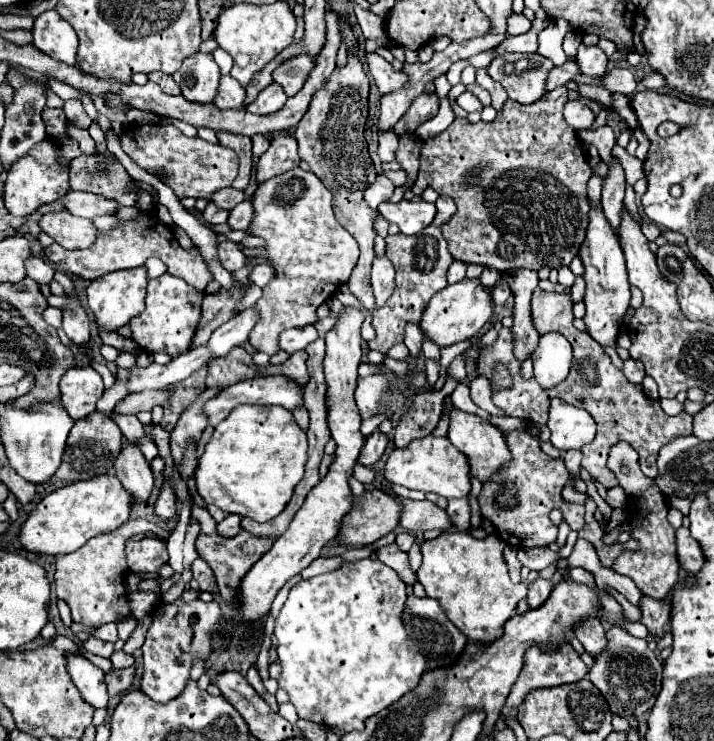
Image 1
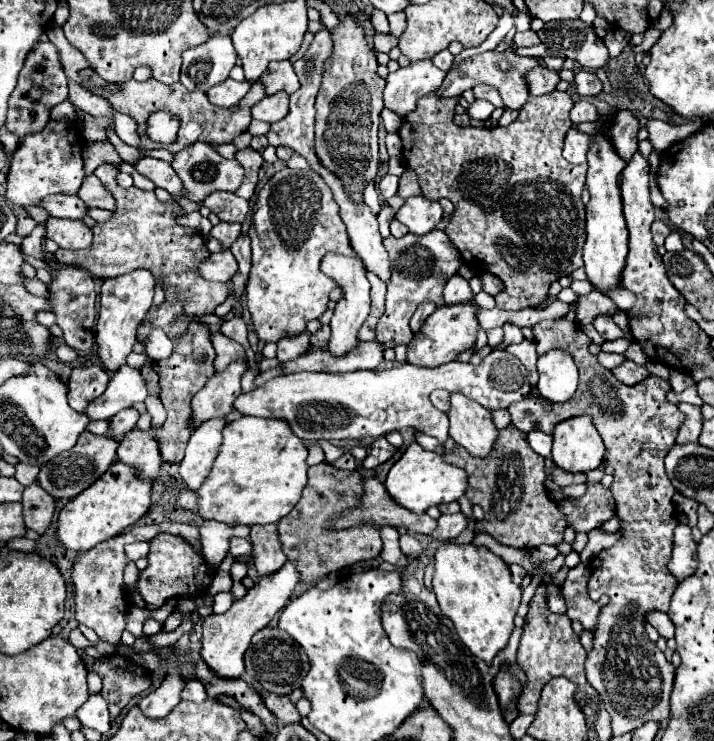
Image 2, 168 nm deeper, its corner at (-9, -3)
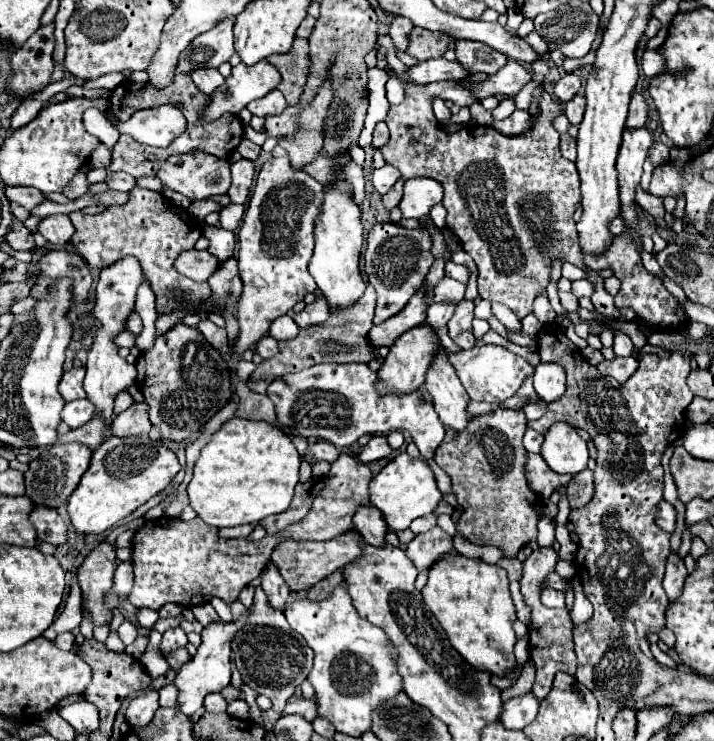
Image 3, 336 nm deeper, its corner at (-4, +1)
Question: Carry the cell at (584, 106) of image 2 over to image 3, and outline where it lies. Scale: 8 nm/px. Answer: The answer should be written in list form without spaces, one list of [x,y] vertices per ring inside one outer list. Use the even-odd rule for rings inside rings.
[[[579,94],[565,104],[565,116],[569,118],[571,124],[577,126],[583,120],[583,108],[585,108],[585,98]]]

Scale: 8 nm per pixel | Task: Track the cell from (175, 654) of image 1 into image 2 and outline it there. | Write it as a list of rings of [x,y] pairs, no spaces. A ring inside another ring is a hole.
[[[170,668],[168,676],[164,678],[164,682],[150,694],[146,694],[138,706],[140,710],[144,712],[144,716],[150,716],[152,720],[158,720],[158,718],[164,718],[168,716],[174,706],[180,702],[180,692],[184,688],[184,680],[180,678],[180,672],[178,668]]]

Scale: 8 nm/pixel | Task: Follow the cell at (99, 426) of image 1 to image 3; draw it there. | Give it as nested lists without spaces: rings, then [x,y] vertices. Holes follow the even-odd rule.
[[[71,442],[71,444],[53,444],[51,448],[43,448],[39,458],[29,462],[29,470],[25,472],[25,486],[27,486],[27,496],[35,502],[35,504],[43,504],[49,508],[57,508],[61,504],[67,502],[69,494],[77,488],[81,476],[85,474],[85,470],[89,468],[93,450],[79,444],[79,442]]]

